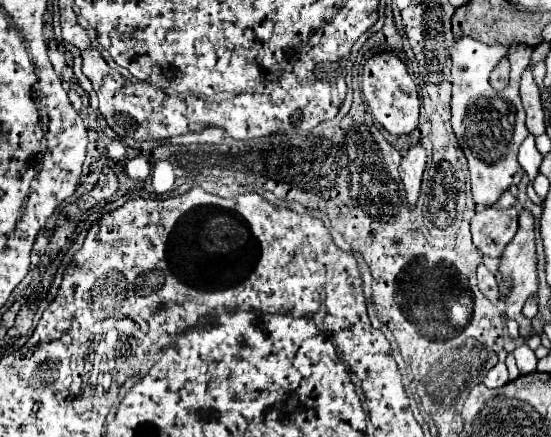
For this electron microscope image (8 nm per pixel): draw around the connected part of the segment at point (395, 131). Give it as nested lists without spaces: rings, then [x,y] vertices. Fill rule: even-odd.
[[[378,53],[372,59],[368,59],[362,73],[362,93],[376,121],[390,135],[410,135],[418,127],[420,115],[418,91],[412,77],[406,71],[406,65],[394,53]]]

